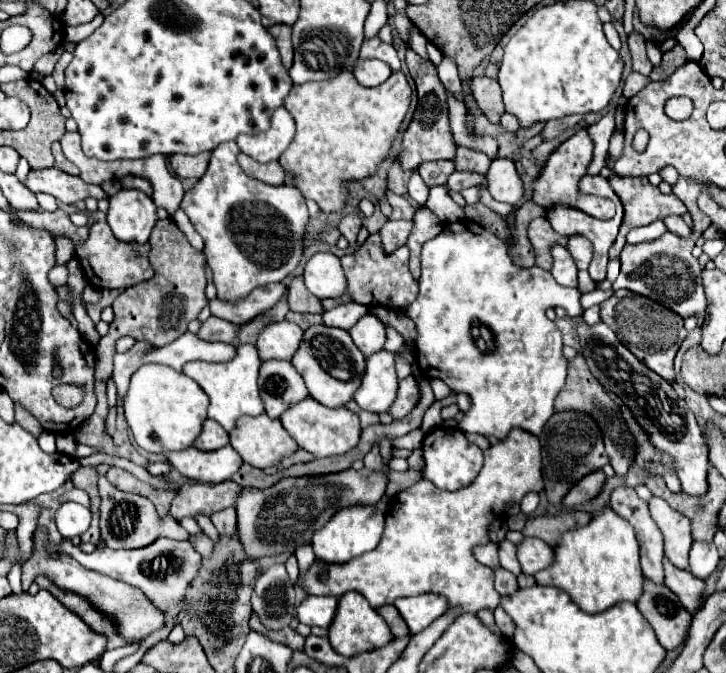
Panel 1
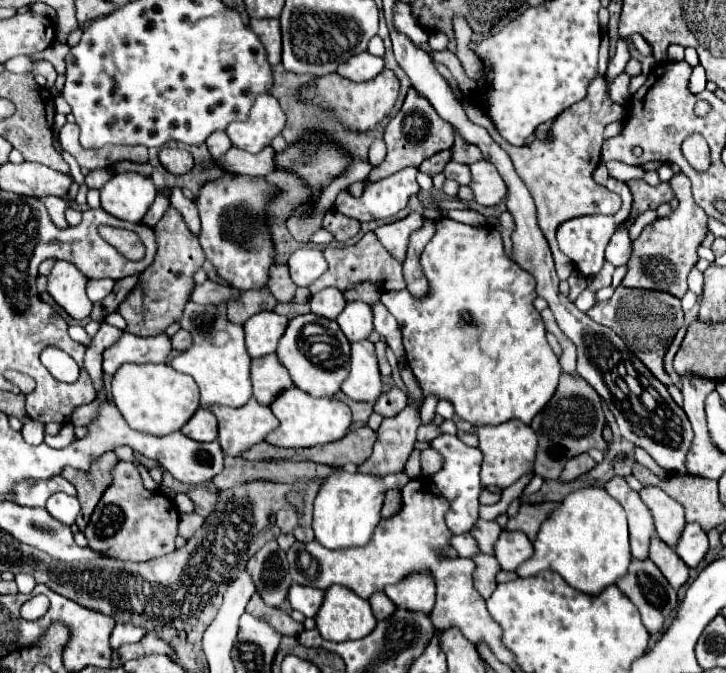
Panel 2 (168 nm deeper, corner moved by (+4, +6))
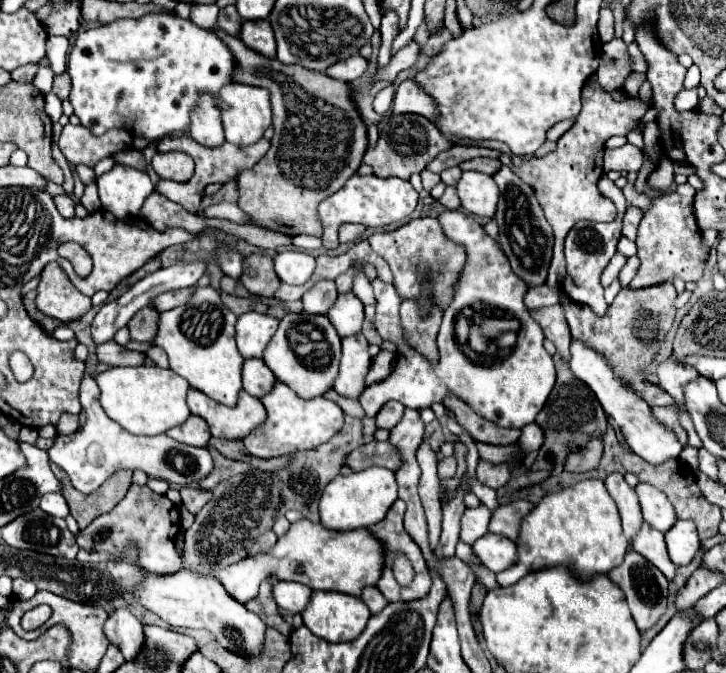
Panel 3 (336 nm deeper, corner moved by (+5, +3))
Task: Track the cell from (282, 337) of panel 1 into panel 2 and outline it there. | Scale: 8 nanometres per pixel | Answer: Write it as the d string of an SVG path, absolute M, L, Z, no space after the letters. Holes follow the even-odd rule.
M259 312L255 316L251 316L245 324L245 346L251 358L257 356L265 356L275 352L277 342L281 338L281 334L285 332L287 326L287 318L279 316L275 312Z

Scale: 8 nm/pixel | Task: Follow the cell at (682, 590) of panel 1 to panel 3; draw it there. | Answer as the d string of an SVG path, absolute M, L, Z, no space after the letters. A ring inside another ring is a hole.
M642 525L642 529L638 531L638 535L632 541L632 549L640 555L644 555L654 567L658 567L668 581L674 579L676 575L676 565L670 561L666 545L664 545L664 535L656 529L652 529L650 525Z

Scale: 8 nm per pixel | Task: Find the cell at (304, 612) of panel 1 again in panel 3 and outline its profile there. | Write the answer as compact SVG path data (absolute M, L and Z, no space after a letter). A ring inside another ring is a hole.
M278 583L272 587L274 599L280 609L290 613L302 613L308 607L312 591L300 583Z

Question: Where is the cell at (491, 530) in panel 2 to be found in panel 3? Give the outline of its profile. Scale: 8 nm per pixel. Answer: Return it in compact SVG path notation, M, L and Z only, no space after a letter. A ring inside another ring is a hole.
M480 505L476 509L466 509L462 517L462 531L460 531L460 541L474 545L476 539L480 539L484 533L488 533L488 523L490 523L490 511L488 507Z

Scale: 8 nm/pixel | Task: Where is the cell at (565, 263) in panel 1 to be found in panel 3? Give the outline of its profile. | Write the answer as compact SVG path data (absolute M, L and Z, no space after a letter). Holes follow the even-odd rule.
M590 81L582 89L582 111L578 113L574 125L558 139L558 147L538 159L530 159L522 165L514 165L510 155L502 153L500 161L508 165L522 181L526 181L534 193L538 203L548 217L548 223L554 229L554 255L550 263L550 273L546 285L560 287L564 279L564 237L574 227L576 221L614 221L616 207L598 191L598 179L604 173L602 169L602 155L604 155L604 141L612 135L626 135L648 111L642 99L626 99L614 101L610 93L606 93L598 81Z

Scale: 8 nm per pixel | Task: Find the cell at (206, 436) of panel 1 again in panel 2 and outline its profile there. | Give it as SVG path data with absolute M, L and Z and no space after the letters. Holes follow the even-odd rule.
M199 408L191 416L191 420L181 428L181 432L197 442L213 442L217 438L217 420L209 410Z

